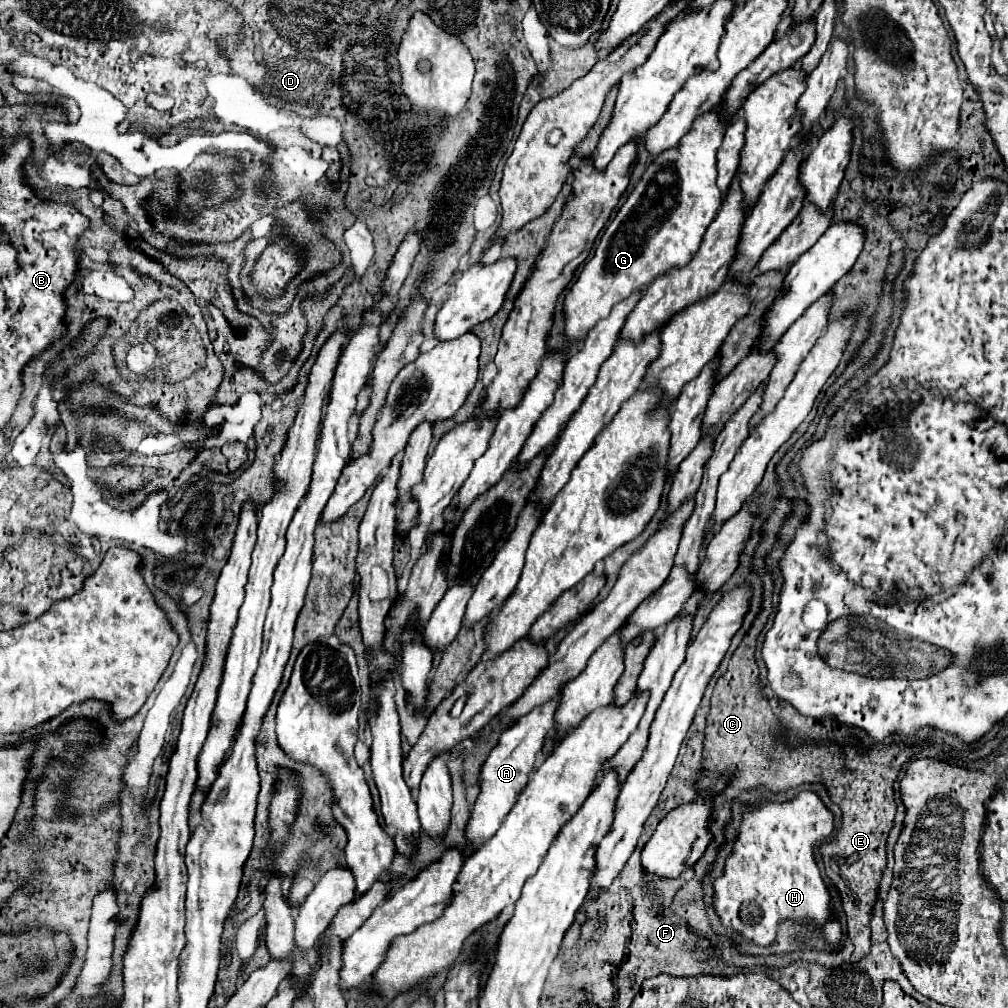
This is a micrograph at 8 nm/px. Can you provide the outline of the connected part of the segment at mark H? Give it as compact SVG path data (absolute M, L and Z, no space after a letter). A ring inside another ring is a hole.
M803 791L799 793L797 799L787 801L783 805L763 803L759 809L747 811L745 823L741 825L739 841L735 843L735 853L726 860L723 876L713 883L712 906L717 911L717 915L721 917L721 923L729 929L743 933L747 939L751 939L757 945L769 945L775 939L775 929L779 921L809 919L823 927L823 935L827 943L835 949L841 943L843 933L841 933L841 925L831 921L831 909L829 909L831 897L819 875L819 869L813 857L813 845L817 841L827 839L831 831L833 831L833 815L825 809L821 799L813 791Z

